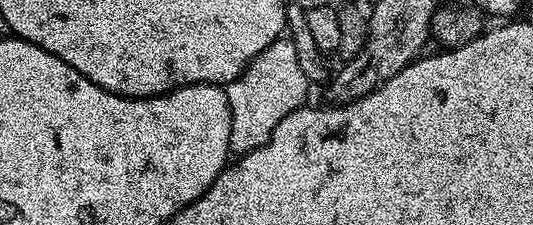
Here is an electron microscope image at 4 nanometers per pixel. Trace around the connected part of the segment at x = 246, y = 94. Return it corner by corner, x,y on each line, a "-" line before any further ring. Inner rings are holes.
278,38
267,46
245,67
245,73
227,85
231,106
231,138
229,151
244,154
263,146
271,138
275,126
297,108
306,103
305,95
311,89
311,82
299,67
295,55
295,42

